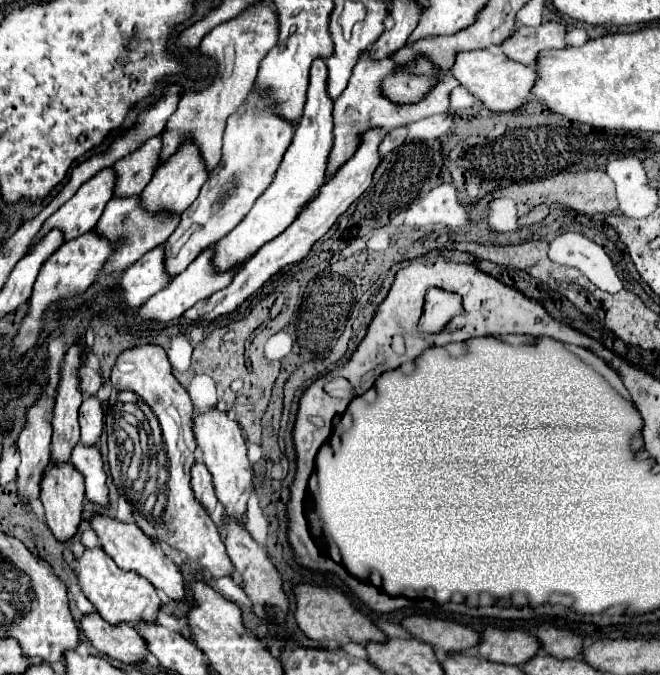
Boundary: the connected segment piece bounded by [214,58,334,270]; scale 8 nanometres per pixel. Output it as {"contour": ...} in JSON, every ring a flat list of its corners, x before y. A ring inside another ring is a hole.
{"contour":[[316,58,310,68,310,84,306,92,306,104,302,118,296,126,294,140,288,146,284,160,276,172,274,182,266,188,266,192,254,202,252,210,244,216,244,220,230,232,226,234,218,244,216,244,216,266,220,270,228,270,234,264,246,260,252,256,260,246,276,238,286,230,286,226,292,224,292,218,304,208,304,204,316,194,316,190,326,182,326,168,328,168,328,154,332,150,332,106,334,100,328,96,326,90,326,64,322,58]]}

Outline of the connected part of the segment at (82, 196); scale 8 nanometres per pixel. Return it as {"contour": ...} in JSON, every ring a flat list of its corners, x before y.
{"contour":[[114,168,100,170,94,178,84,182,78,188,78,192,44,222,34,242,38,242,38,238,42,238,44,232,52,228,64,230,66,240,72,240,92,230,98,224,108,200,112,198,114,188,116,188,116,170]]}

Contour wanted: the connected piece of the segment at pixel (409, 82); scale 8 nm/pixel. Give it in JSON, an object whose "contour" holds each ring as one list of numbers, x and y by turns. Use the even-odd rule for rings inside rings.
{"contour":[[394,72,382,82,384,96,400,104,420,100,430,90,430,86,432,86,432,78,412,78,402,72]]}

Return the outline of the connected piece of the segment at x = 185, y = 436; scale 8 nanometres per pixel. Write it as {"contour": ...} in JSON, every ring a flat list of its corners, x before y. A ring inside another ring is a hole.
{"contour":[[138,344,132,348,126,348,112,368,110,382,114,386,114,394,118,390,134,390,156,414,160,428,162,428,162,442,166,446,168,456,168,482,166,482,166,506,160,516,160,520,144,518,142,528,150,536,158,536,174,550,184,552,190,560,194,560,200,568,210,570,212,578,230,576,232,574,232,562,224,550,222,538,214,522,210,520,206,508,196,500,194,490,190,486,190,466,194,462,194,434,192,434,192,416,194,408,190,402,190,396,186,388,174,378,170,360,166,356,166,350,158,344]]}

